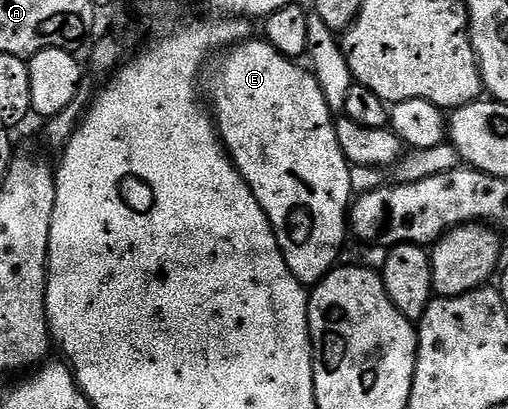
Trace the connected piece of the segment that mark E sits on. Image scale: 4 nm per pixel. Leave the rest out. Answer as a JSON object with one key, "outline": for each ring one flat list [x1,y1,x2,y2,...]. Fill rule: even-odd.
{"outline":[[247,38,241,44,225,49,213,61,214,69,213,64,209,69,208,104,222,147,270,220,276,242,284,254,284,262,288,262,288,270,292,270,303,286,313,286,339,263,342,243,348,237,352,165,344,158,344,150,336,134,335,113,331,111,314,73,302,69,298,65,301,63,291,57,281,56,265,39,254,39]]}

